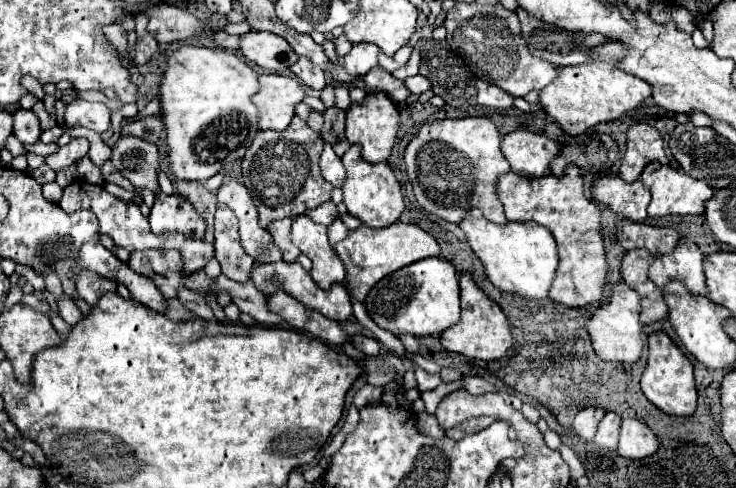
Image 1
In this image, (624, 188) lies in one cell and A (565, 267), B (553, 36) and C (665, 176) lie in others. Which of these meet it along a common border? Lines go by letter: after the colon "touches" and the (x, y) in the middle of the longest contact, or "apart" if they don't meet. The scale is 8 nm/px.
A: touches (594, 201)
B: apart
C: touches (650, 196)

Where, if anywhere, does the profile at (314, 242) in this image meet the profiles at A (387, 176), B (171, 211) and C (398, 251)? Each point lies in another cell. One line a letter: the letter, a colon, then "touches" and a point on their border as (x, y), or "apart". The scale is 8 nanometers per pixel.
A: apart
B: apart
C: touches (341, 262)

